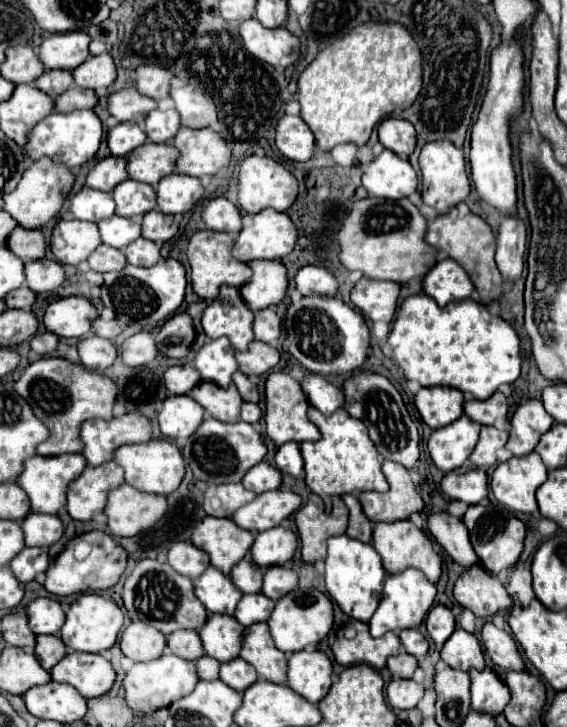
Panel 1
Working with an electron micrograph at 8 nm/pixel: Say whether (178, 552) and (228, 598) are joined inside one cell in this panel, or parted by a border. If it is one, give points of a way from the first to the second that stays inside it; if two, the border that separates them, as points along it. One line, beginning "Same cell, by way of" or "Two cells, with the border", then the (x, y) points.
Two cells, with the border (194, 583), (196, 580), (198, 580), (200, 576), (202, 576), (202, 574), (211, 565)

